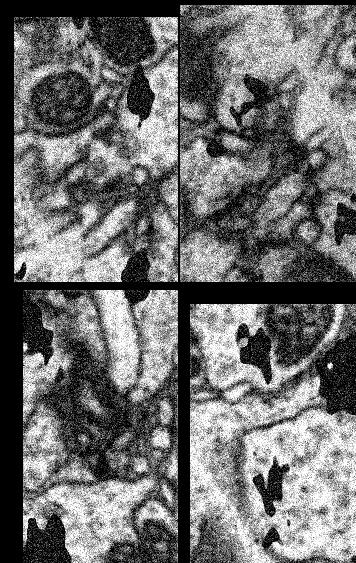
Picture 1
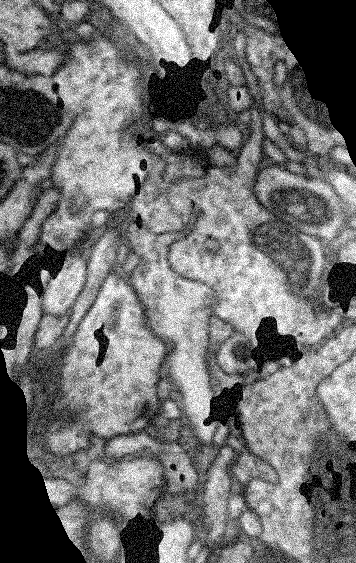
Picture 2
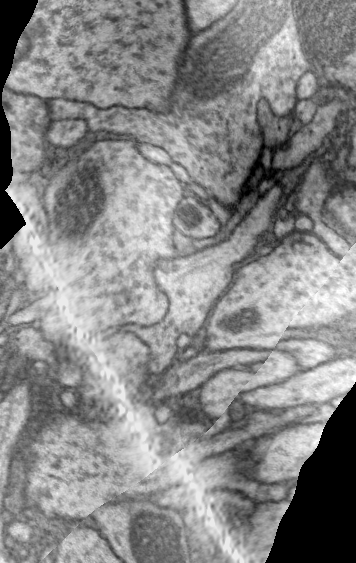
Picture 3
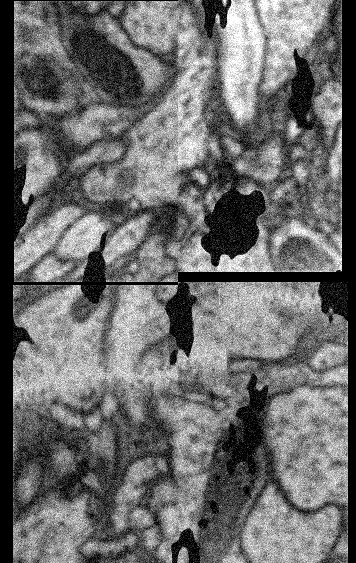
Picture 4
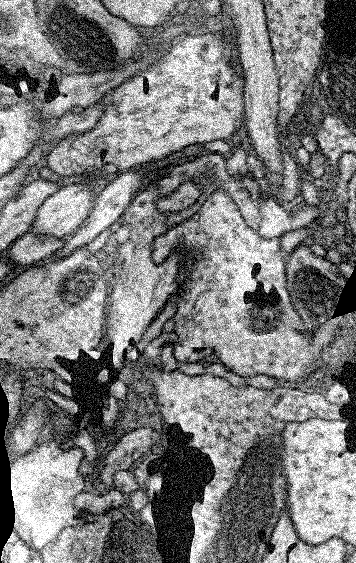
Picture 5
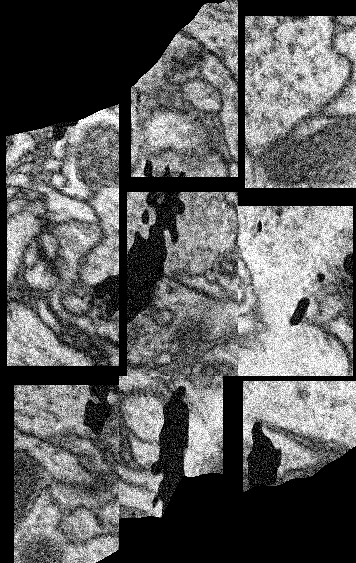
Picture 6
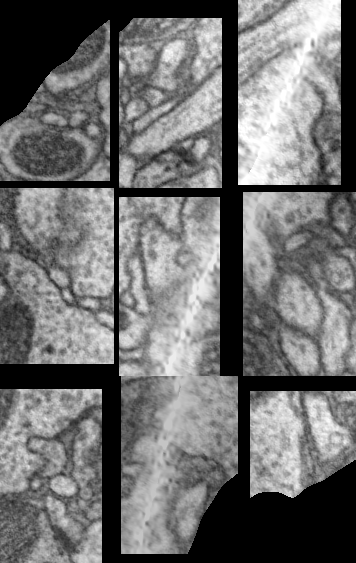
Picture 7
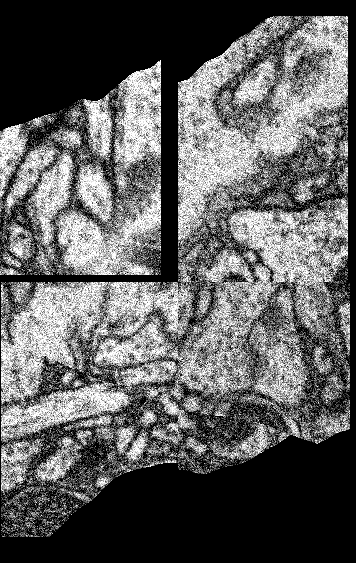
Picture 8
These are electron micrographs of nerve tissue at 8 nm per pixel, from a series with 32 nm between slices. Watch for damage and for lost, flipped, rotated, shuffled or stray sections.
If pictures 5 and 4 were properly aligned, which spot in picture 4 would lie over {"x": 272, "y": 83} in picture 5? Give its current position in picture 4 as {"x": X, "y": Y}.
{"x": 255, "y": 44}

